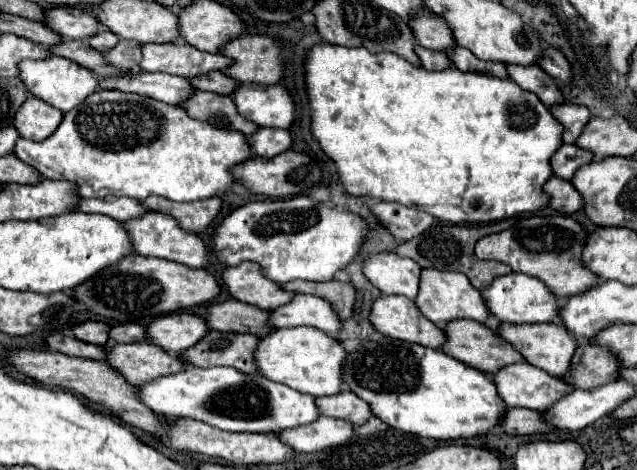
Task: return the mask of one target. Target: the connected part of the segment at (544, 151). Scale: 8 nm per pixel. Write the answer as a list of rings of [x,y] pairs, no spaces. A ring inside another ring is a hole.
[[[319,44],[315,46],[307,56],[307,90],[309,90],[309,102],[311,102],[311,132],[319,140],[323,152],[335,160],[337,170],[341,174],[341,182],[345,190],[353,196],[373,196],[387,202],[399,202],[405,206],[423,208],[431,216],[439,218],[447,224],[479,224],[479,222],[495,222],[505,220],[515,214],[523,212],[537,212],[545,206],[549,206],[551,196],[543,190],[545,182],[553,176],[551,172],[551,154],[557,152],[557,148],[563,144],[563,124],[559,124],[553,114],[547,110],[547,106],[531,92],[525,92],[519,88],[513,80],[499,80],[495,76],[487,74],[473,74],[473,72],[461,72],[457,68],[447,68],[439,72],[429,72],[425,68],[415,68],[407,64],[407,60],[381,52],[381,54],[369,54],[365,48],[345,48],[345,46],[331,46],[331,44]]]

